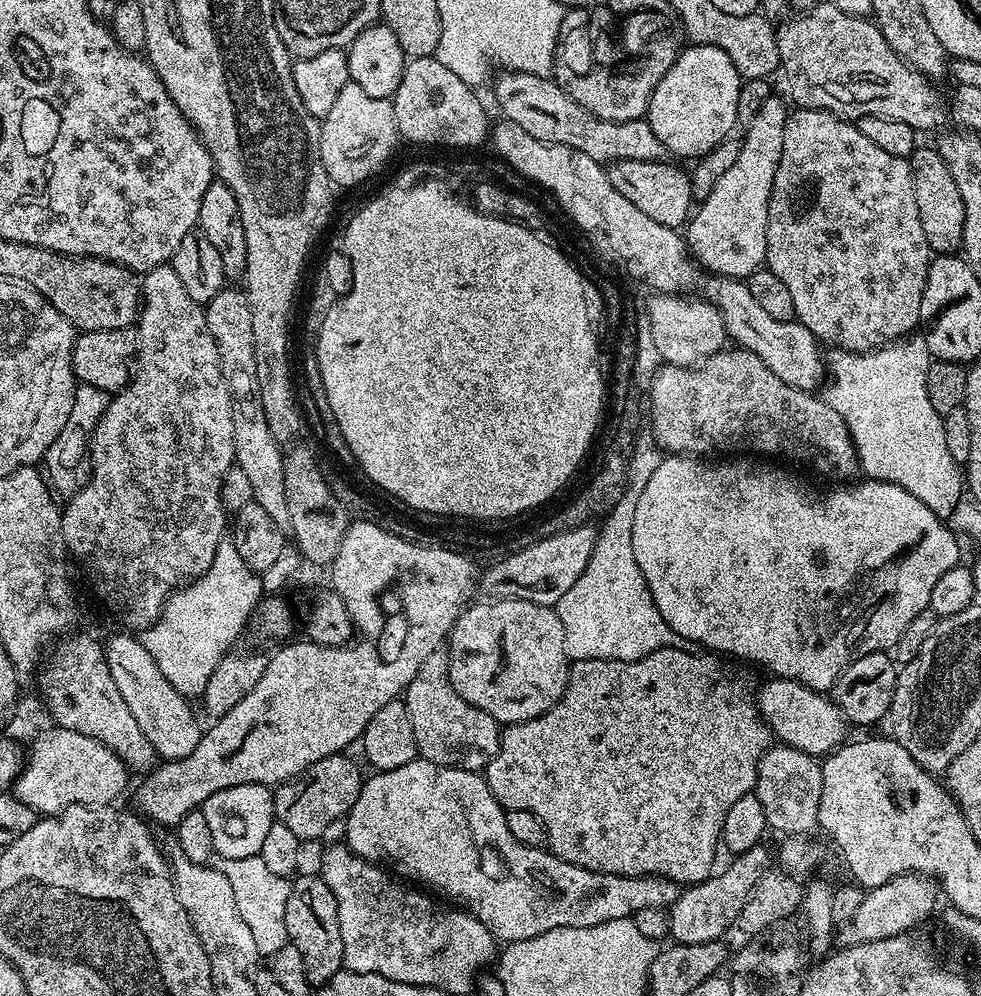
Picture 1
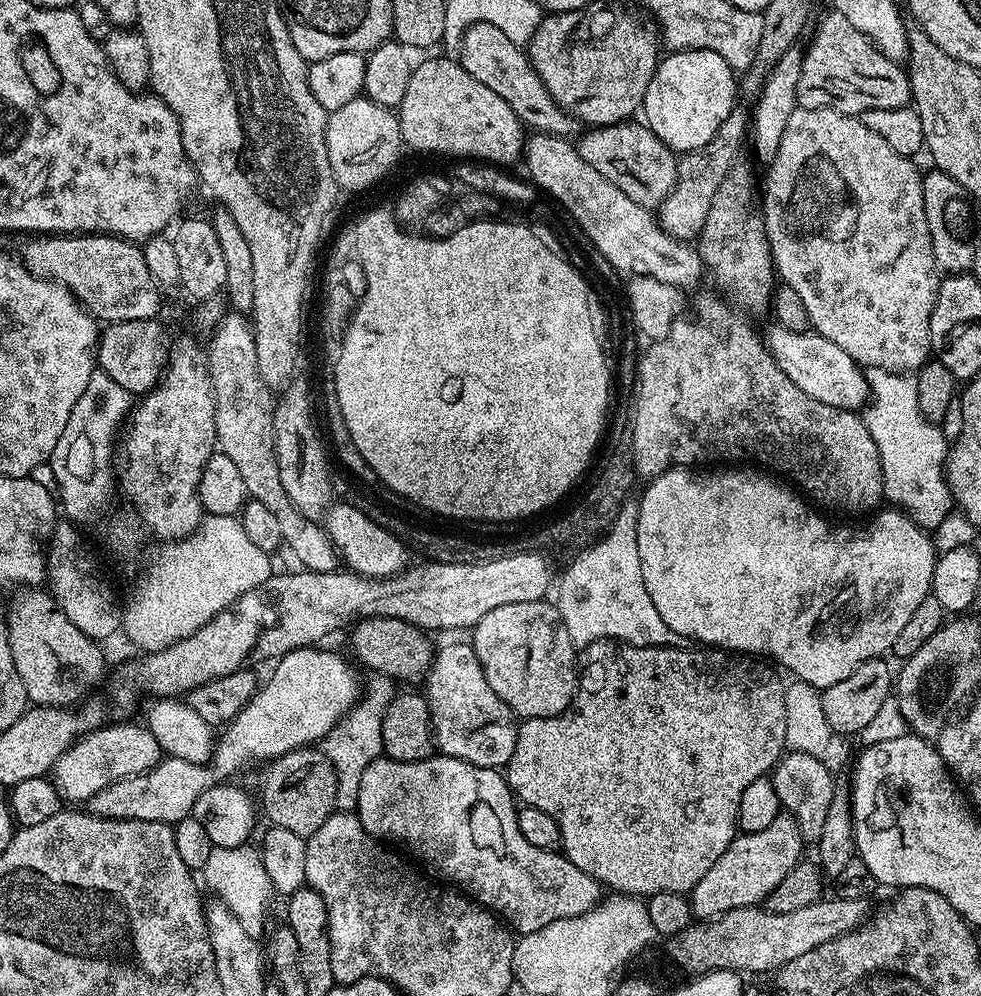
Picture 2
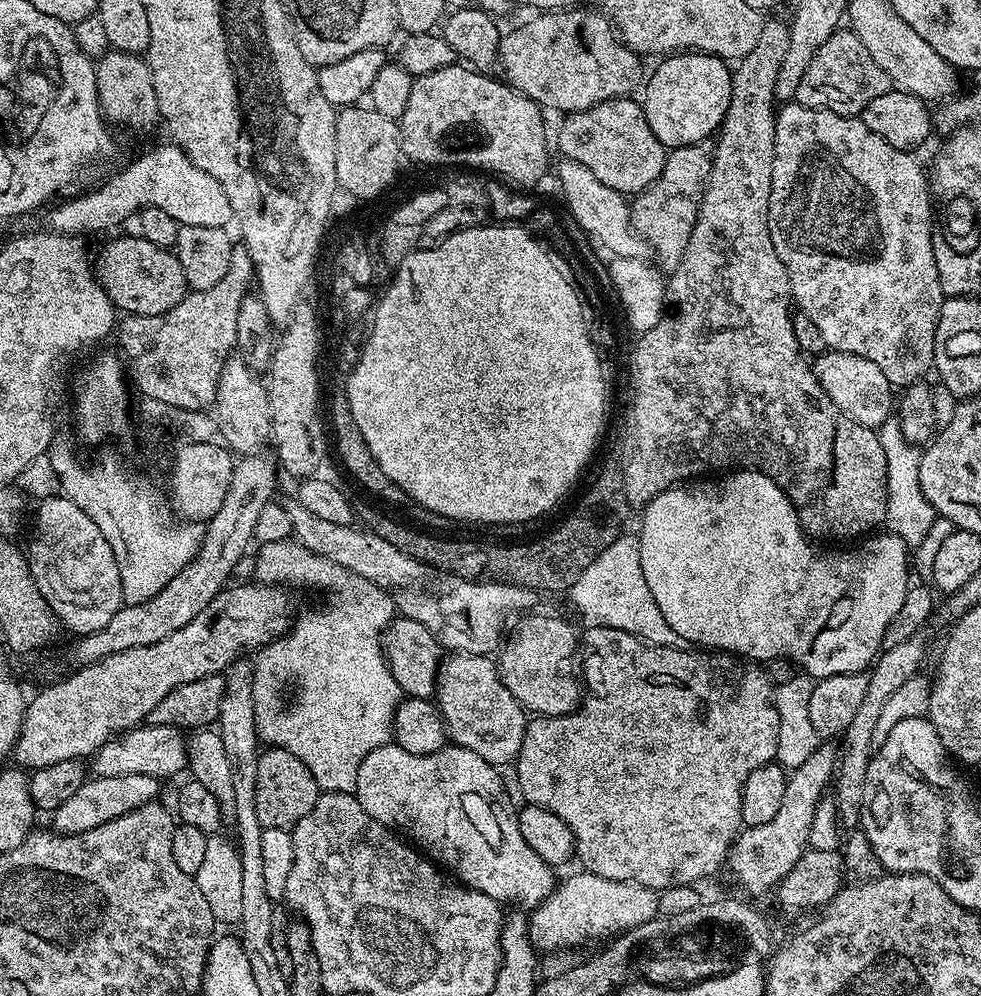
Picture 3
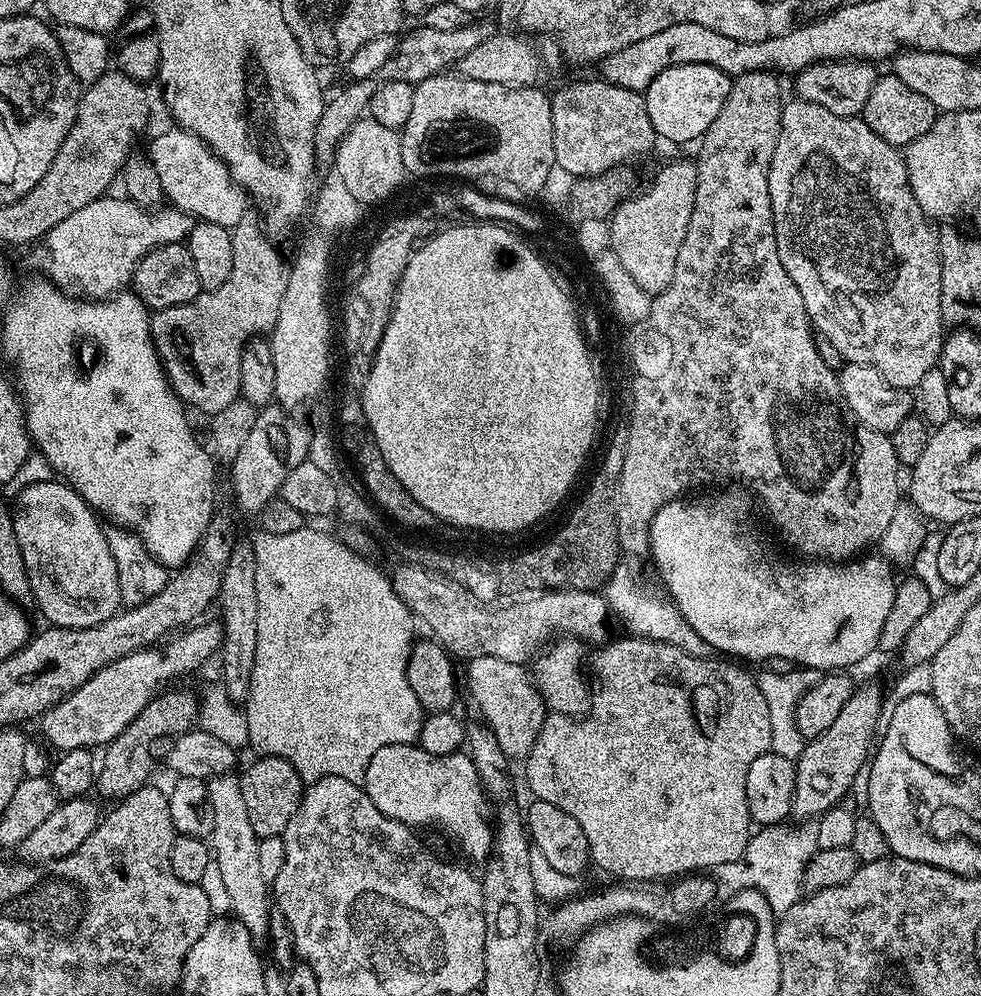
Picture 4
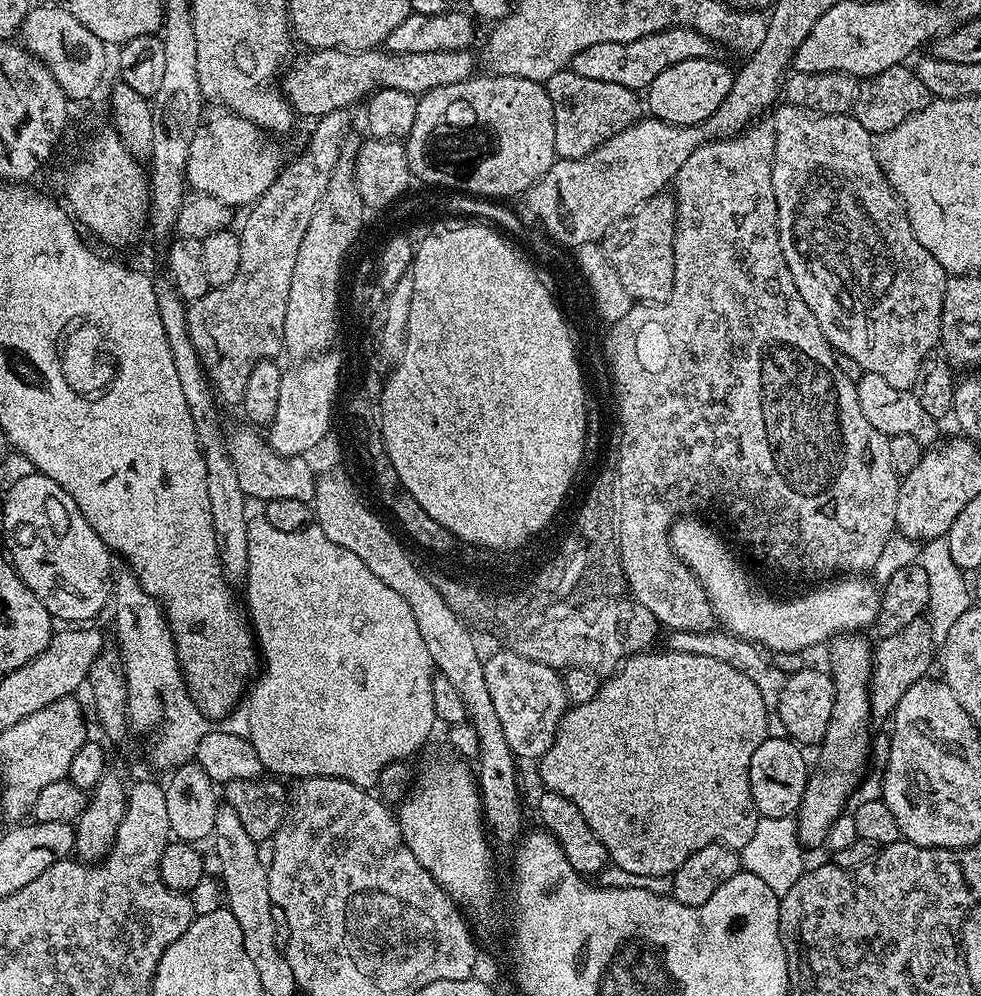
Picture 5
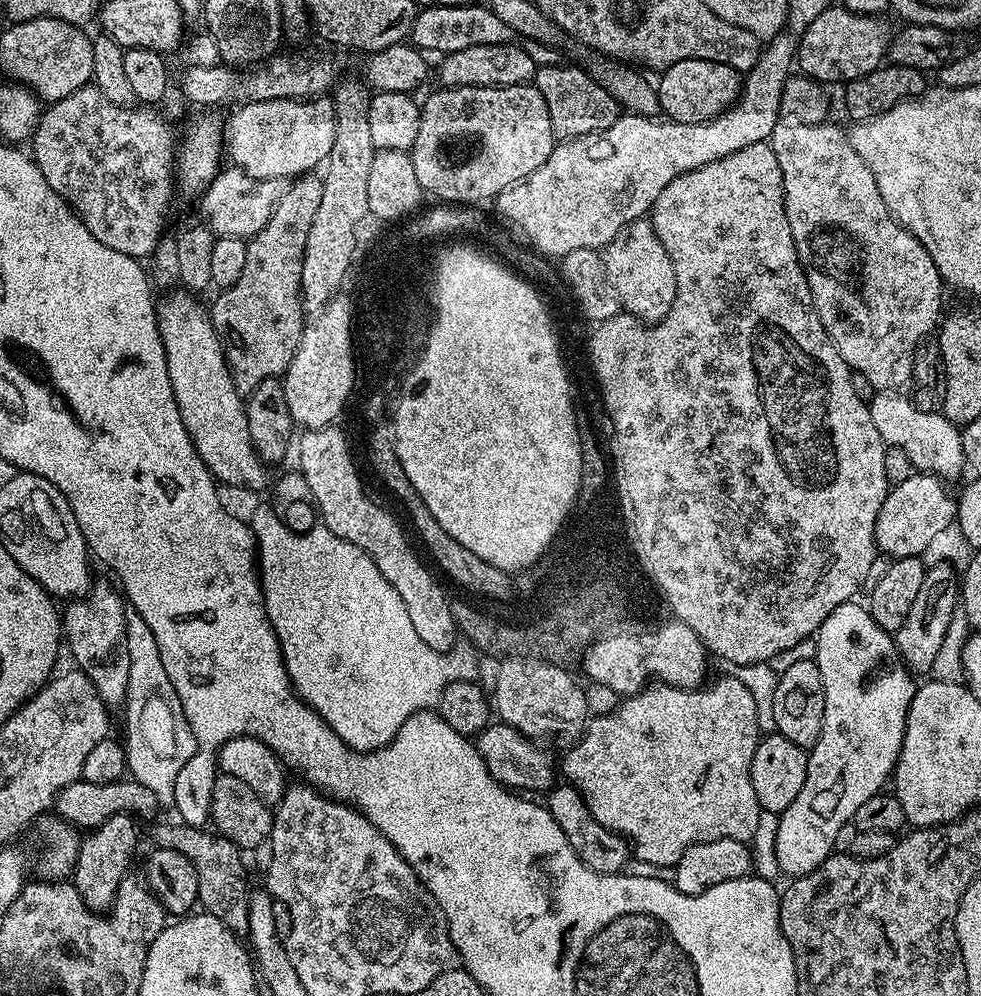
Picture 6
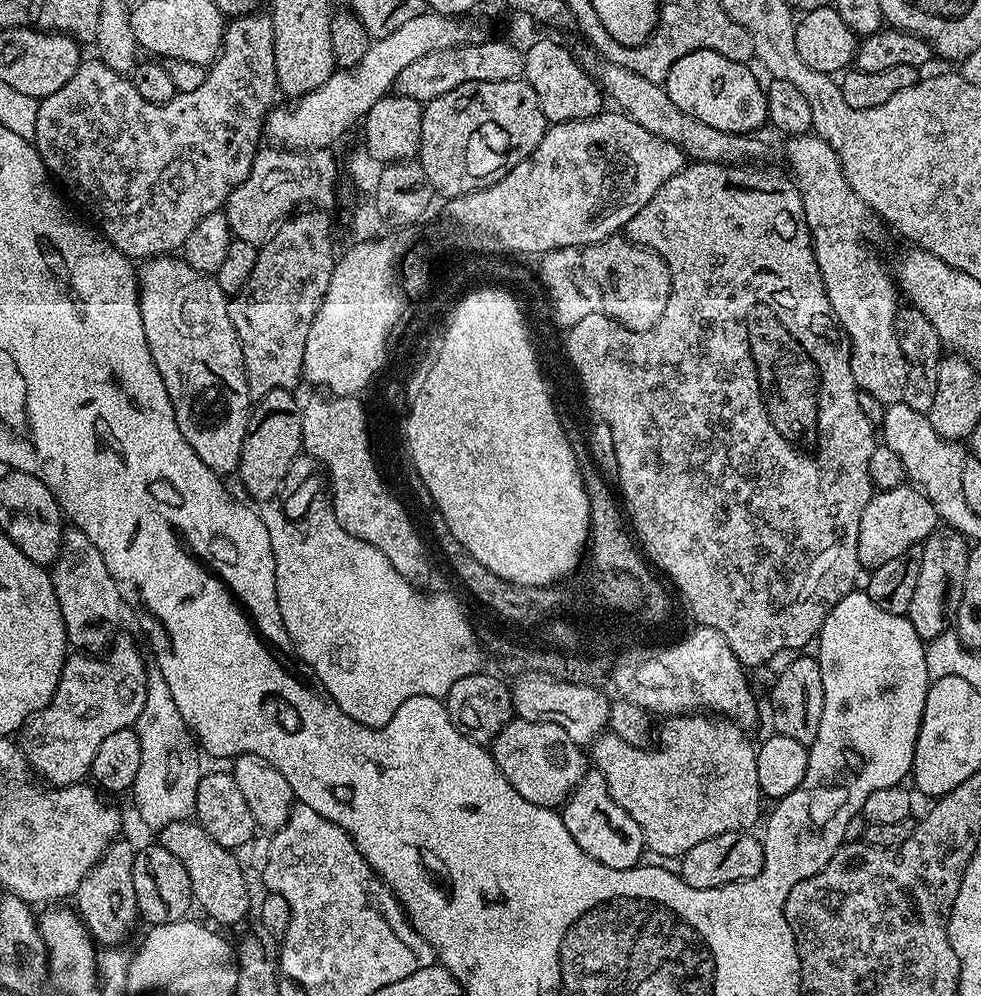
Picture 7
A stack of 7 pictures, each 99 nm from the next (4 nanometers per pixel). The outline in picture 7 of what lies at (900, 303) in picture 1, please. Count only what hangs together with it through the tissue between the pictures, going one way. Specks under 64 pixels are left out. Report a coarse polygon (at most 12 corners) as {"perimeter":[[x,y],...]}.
{"perimeter":[[820,136],[784,152],[856,387],[906,394],[902,296]]}

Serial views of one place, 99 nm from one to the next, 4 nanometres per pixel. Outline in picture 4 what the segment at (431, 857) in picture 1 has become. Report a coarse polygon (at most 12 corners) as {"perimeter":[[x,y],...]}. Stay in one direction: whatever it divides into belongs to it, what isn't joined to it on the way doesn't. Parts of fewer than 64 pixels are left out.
{"perimeter":[[382,746],[362,787],[386,818],[487,861],[494,828],[463,751]]}

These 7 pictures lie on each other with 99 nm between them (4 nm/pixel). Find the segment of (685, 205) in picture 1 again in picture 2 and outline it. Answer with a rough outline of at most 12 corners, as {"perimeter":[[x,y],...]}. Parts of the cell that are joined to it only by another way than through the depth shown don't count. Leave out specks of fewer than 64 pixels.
{"perimeter":[[643,122],[589,127],[578,140],[602,178],[659,209],[677,153]]}

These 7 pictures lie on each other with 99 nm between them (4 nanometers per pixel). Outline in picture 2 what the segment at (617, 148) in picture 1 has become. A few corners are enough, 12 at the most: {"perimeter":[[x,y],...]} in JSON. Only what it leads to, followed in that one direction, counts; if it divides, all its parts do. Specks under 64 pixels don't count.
{"perimeter":[[470,25],[458,62],[525,129],[573,135],[527,51],[498,26]]}

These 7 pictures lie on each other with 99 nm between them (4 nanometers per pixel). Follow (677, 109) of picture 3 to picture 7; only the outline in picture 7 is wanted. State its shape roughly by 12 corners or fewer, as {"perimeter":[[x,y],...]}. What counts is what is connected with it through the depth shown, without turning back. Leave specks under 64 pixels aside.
{"perimeter":[[694,50],[664,88],[698,122],[741,134],[768,124],[748,64]]}

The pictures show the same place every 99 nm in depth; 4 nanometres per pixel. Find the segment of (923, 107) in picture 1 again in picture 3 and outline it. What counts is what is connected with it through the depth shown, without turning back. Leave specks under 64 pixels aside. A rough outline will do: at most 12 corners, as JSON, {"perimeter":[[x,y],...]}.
{"perimeter":[[851,30],[822,42],[794,97],[859,117],[893,87]]}

